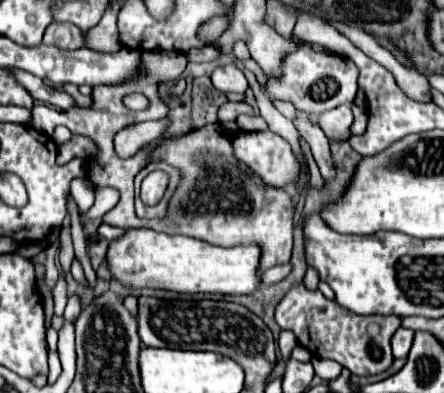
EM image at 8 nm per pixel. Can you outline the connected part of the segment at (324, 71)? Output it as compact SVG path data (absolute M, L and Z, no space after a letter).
M296 35L290 37L298 43L296 51L288 53L282 59L280 75L268 77L264 91L270 99L290 101L298 111L320 115L324 111L330 111L342 103L352 103L356 89L358 89L358 67L346 57L334 55L334 53L318 53L314 51L306 41L298 39Z

